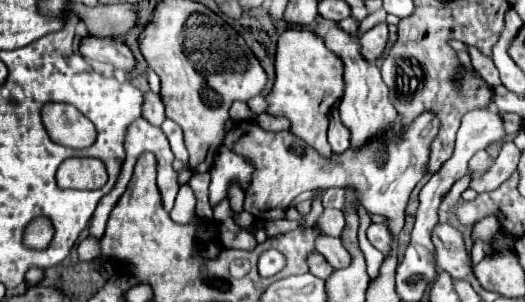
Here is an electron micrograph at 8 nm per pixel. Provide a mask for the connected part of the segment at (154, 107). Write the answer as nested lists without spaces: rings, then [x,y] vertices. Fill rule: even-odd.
[[[149,91],[144,96],[142,105],[142,117],[152,125],[160,127],[162,124],[162,100],[161,98]]]

